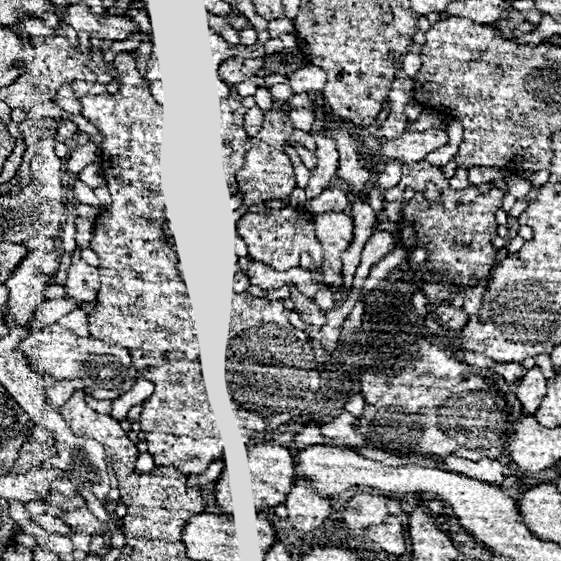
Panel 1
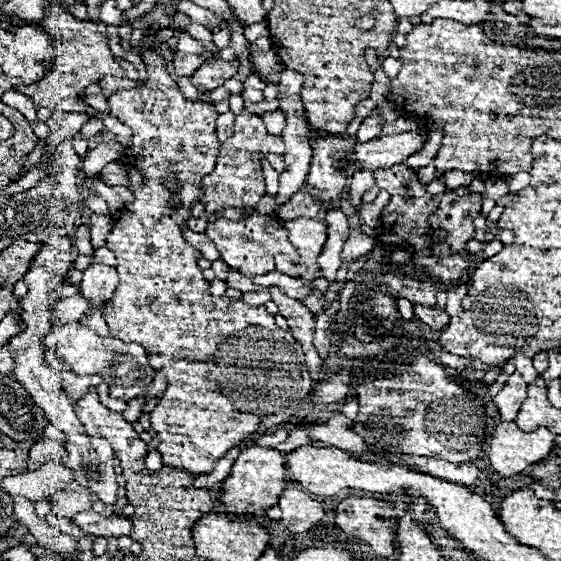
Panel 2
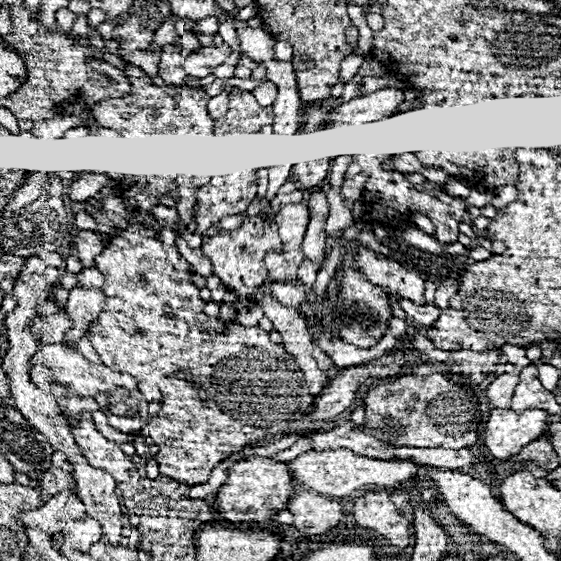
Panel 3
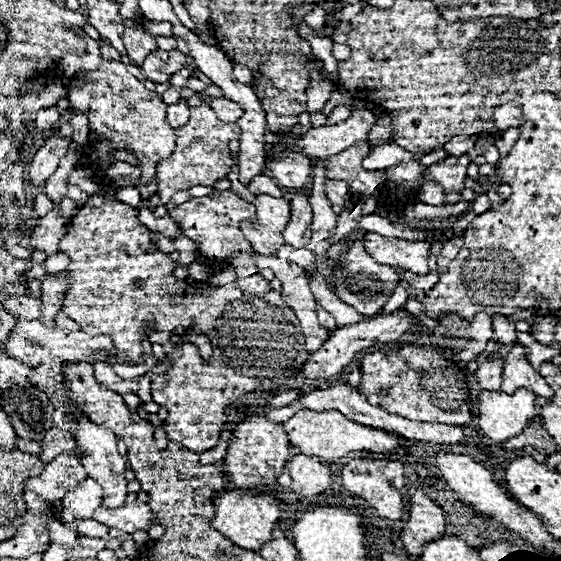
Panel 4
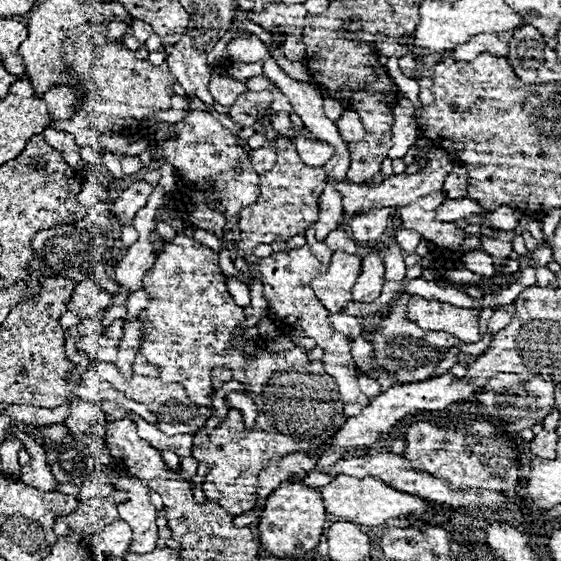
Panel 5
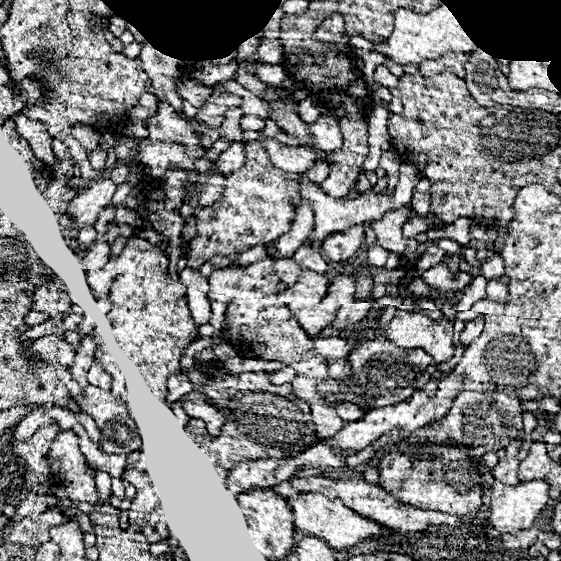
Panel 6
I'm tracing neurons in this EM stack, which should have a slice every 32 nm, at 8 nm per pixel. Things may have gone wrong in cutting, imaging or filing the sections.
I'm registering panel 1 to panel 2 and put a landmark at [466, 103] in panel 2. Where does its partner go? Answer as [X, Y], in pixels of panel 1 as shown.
[481, 101]

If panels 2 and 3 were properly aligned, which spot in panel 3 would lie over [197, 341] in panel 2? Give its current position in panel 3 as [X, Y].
[191, 359]

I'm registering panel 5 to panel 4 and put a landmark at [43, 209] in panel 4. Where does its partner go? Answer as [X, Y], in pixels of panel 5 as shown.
[131, 239]

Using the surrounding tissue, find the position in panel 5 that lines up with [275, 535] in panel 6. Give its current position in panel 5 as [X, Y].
[304, 530]

